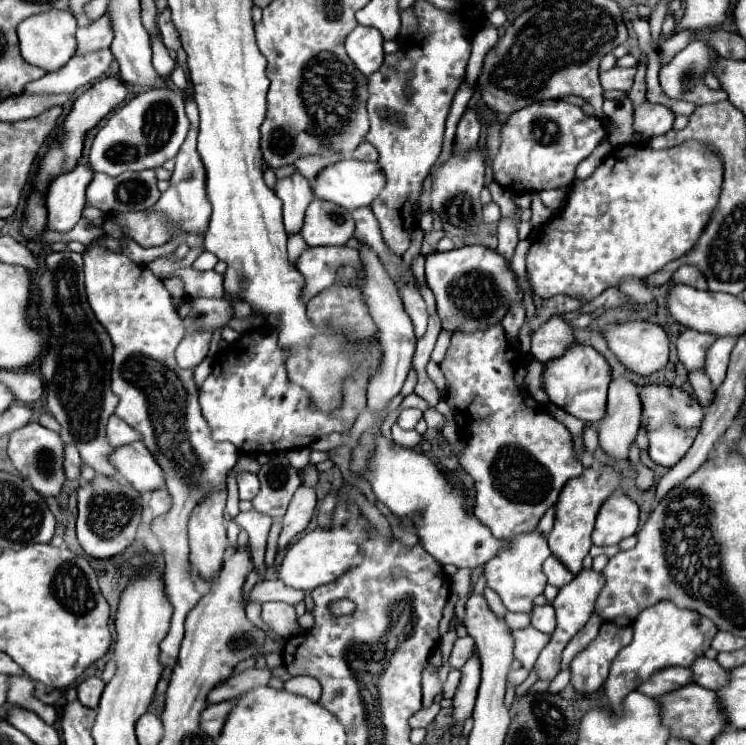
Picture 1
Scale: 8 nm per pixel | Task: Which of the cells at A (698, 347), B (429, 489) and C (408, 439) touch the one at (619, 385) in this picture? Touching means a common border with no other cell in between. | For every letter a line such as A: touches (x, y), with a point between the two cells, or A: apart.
A: apart
B: apart
C: apart

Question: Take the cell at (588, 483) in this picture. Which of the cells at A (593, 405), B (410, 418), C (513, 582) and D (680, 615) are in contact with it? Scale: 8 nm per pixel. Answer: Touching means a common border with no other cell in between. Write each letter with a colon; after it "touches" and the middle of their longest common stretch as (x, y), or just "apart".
A: apart
B: apart
C: touches (548, 545)
D: apart

